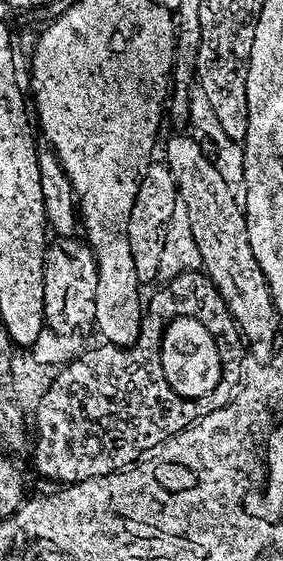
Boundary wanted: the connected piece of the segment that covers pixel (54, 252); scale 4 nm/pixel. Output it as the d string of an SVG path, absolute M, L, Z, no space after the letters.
M60 239L57 245L49 244L44 254L44 323L60 337L92 329L96 323L96 296L98 295L98 267L91 247L83 240Z

